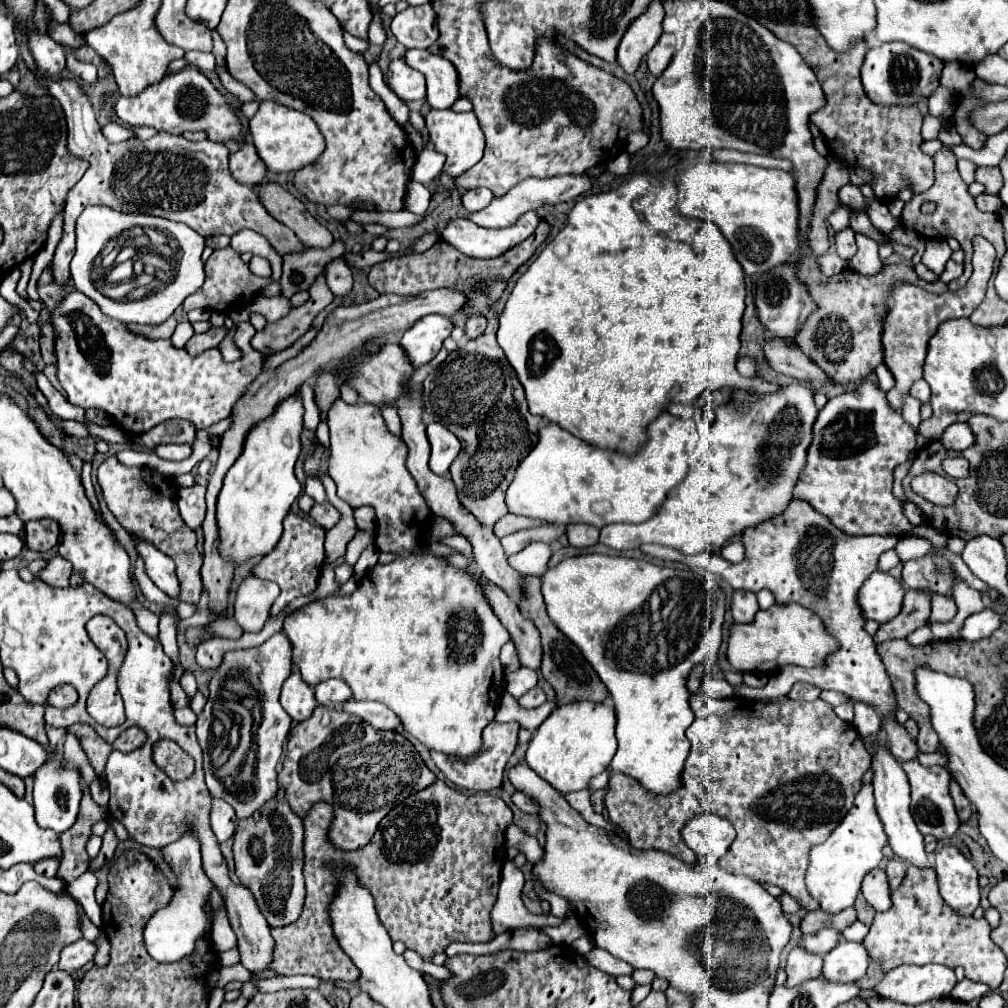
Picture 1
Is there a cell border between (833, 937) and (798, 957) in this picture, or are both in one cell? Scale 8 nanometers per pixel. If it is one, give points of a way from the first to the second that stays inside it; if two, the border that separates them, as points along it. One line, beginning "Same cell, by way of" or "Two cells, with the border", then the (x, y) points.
Two cells, with the border (801, 943), (806, 949), (808, 949), (809, 952), (824, 957)

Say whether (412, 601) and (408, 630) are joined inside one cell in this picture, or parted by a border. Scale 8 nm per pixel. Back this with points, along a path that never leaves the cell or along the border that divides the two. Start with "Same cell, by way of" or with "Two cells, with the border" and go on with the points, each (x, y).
Same cell, by way of (409, 616)

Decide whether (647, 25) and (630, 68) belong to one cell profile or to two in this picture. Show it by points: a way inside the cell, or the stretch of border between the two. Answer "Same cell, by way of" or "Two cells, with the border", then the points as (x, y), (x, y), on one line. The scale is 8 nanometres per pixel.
Same cell, by way of (636, 47)

